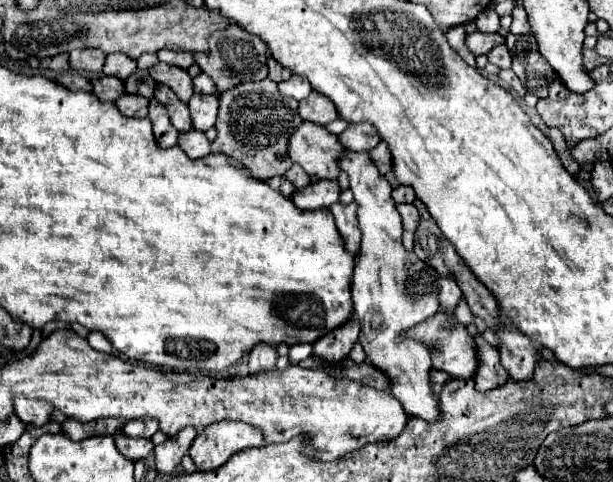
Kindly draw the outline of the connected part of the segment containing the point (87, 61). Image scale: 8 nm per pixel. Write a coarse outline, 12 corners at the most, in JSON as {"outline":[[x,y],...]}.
{"outline":[[72,50],[70,68],[100,72],[106,54],[102,50]]}

